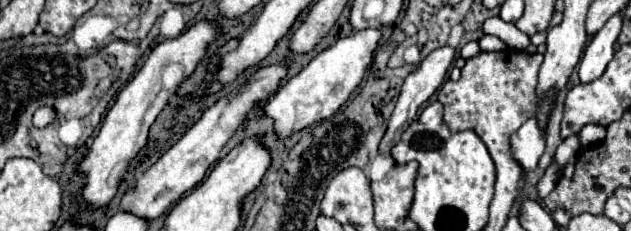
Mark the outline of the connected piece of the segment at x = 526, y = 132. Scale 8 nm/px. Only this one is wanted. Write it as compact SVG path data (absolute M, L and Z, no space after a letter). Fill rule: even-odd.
M536 119L526 121L512 135L512 155L524 167L524 171L530 171L538 165L538 159L544 153L544 147L546 147L544 131L538 127Z

